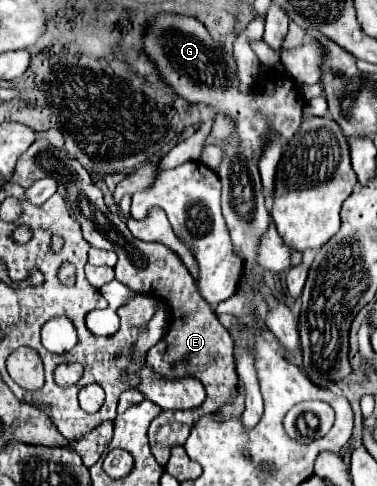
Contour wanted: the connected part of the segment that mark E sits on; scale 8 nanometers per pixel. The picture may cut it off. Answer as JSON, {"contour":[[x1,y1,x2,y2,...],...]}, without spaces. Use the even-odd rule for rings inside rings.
{"contour":[[39,137,17,161,19,167,19,183,23,187,29,187,33,181,43,177,59,179,59,183,67,189,67,199,71,205,71,211,75,219,81,225,83,237,93,247,103,247,109,251,115,251,119,255,119,261,115,265,115,279,127,285,135,293,147,293,157,297,159,301,167,303,169,307,169,329,165,337,147,353,147,363,153,367,153,371,167,375,167,377,185,377,193,375,197,377,207,391,207,399,201,403,201,407,193,407,189,411,163,411,151,425,151,453,157,459,157,463,163,467,169,461,171,449,175,445,183,445,189,437,191,427,207,413,213,413,219,409,231,395,231,391,239,385,237,371,235,371,235,359,233,359,233,339,229,331,219,323,217,315,213,313,211,305,201,299,201,293,195,287,193,277,189,275,187,267,181,263,177,255,173,255,171,249,163,247,161,243,145,243,131,235,125,221,107,209,103,203,103,193,95,187,91,181,87,169,77,163,77,159,67,157,63,149,55,149,49,145,47,139]]}

